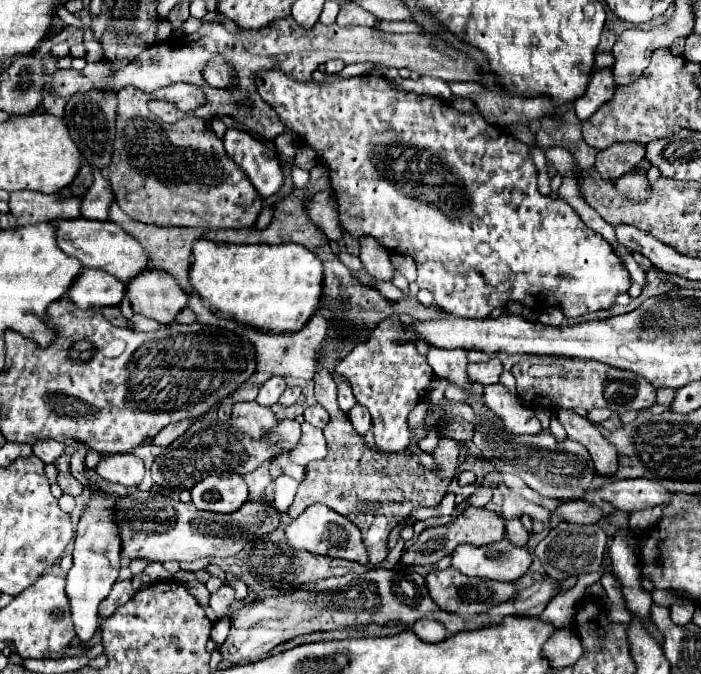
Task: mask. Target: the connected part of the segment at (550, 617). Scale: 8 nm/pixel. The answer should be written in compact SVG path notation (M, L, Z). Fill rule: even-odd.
M600 567L600 569L594 571L594 573L580 575L580 577L578 577L578 583L576 583L572 589L556 595L556 597L548 603L548 607L546 607L536 619L540 619L540 621L542 621L542 619L544 619L544 621L550 621L550 623L554 623L558 629L570 627L572 621L574 621L574 613L576 613L576 611L574 611L574 603L578 603L578 601L584 597L586 587L592 585L592 583L598 583L604 573L606 573L606 569Z

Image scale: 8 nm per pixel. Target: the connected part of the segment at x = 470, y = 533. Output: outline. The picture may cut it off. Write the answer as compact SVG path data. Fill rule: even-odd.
M468 507L458 519L446 523L446 525L436 525L436 527L426 527L416 541L402 553L400 557L400 565L404 567L412 567L412 565L420 565L420 567L432 567L436 565L442 557L450 555L458 545L462 543L470 543L470 545L490 545L504 539L504 531L502 531L502 517L496 515L494 511L488 509L478 509L478 507Z

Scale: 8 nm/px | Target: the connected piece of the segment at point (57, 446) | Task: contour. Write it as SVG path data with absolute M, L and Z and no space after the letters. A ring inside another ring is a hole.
M40 439L32 445L32 449L34 449L34 455L40 457L44 463L54 463L56 457L60 457L64 445L54 439Z

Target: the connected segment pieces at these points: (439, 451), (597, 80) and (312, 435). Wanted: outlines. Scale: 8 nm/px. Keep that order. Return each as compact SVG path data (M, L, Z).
M442 437L438 447L432 451L432 457L436 457L436 463L434 463L436 469L454 473L458 469L458 447L456 447L456 441Z
M604 67L598 69L586 89L586 93L576 99L576 115L580 121L586 121L594 111L598 111L606 101L610 101L610 97L616 91L616 83L612 77L612 67Z
M304 421L300 441L288 453L290 453L290 461L294 461L294 463L310 463L314 459L324 459L326 443L324 443L322 429L316 429Z

